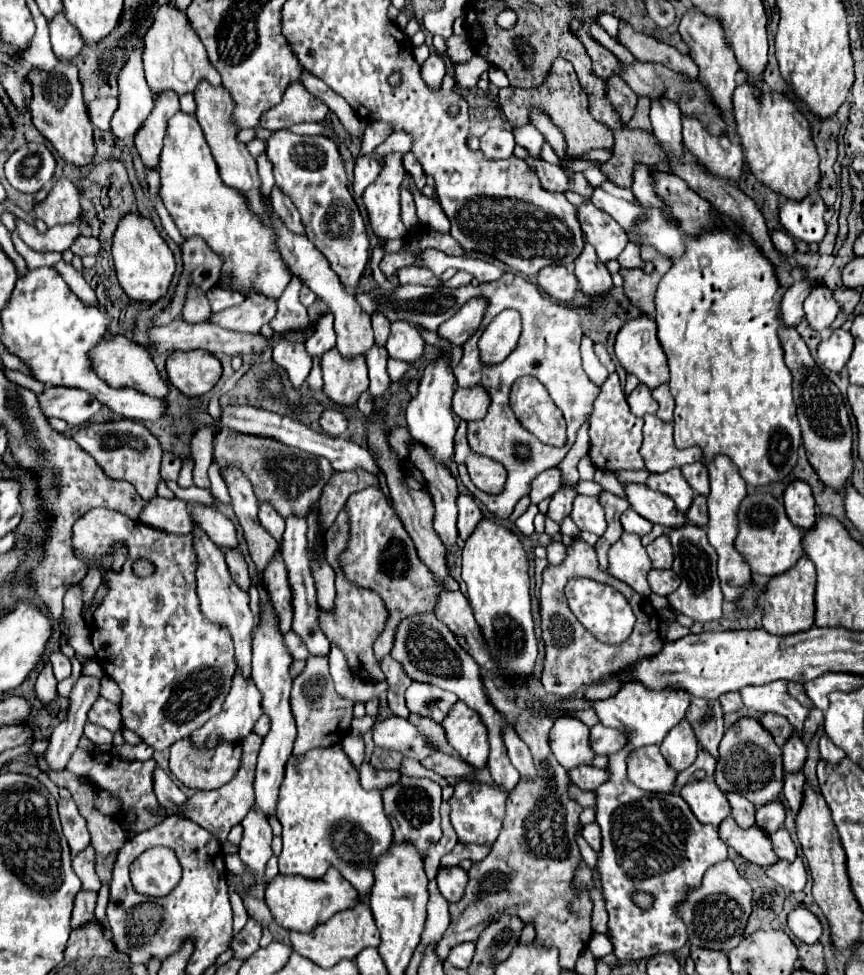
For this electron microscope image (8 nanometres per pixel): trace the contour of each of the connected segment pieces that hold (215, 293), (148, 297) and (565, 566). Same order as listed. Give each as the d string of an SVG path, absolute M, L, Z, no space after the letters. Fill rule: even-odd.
M212 287L208 293L206 293L208 301L210 301L210 307L212 311L224 311L226 307L232 307L232 305L238 305L244 301L244 297L236 291L230 291L230 289L220 289L220 287Z
M140 213L124 215L114 233L112 257L114 257L114 269L116 269L118 281L130 299L154 303L162 295L166 295L172 275L176 271L176 263L170 247L156 231L152 219L142 217Z
M574 537L572 543L566 547L566 559L560 565L548 565L542 573L542 587L540 587L540 621L542 621L542 639L546 645L546 657L544 657L544 671L542 671L542 685L546 693L552 693L556 697L570 697L580 689L596 687L606 683L610 677L618 675L620 671L634 667L640 659L650 659L656 653L662 651L664 641L660 639L658 631L658 615L654 613L648 599L640 597L634 589L612 577L610 573L602 571L598 565L598 557L594 547L584 543L580 537ZM570 577L592 577L596 581L604 581L612 587L616 587L624 597L628 599L630 607L636 613L636 627L632 635L620 643L620 645L604 645L588 633L580 621L570 611L566 597L564 597L564 585Z

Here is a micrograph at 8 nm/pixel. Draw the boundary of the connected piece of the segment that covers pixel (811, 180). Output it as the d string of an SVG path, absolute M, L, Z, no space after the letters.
M748 83L736 87L732 101L734 101L734 117L736 117L736 125L738 125L740 143L746 151L746 163L748 163L750 173L756 177L758 183L762 183L764 187L768 187L776 195L780 195L784 199L792 199L792 201L802 201L820 181L818 153L812 143L806 117L796 109L796 105L790 99L786 99L780 93L770 91L770 93L762 93L762 97L756 99L754 89Z

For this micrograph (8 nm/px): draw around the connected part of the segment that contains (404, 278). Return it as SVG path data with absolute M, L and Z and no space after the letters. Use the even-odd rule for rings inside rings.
M404 267L398 271L400 283L420 283L420 285L440 285L440 279L430 271L422 267Z

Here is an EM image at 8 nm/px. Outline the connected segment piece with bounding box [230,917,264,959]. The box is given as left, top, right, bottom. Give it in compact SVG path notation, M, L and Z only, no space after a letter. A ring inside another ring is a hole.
M248 917L246 927L234 935L230 947L234 951L234 957L238 959L248 959L256 949L258 949L258 941L262 937L262 929L264 925L260 921L256 921L254 917Z

